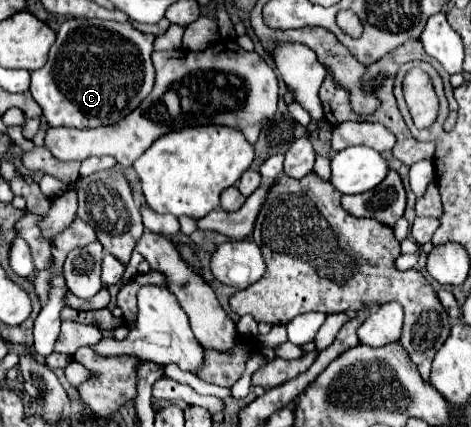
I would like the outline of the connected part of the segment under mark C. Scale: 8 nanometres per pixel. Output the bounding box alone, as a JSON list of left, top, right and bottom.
[30,19,154,129]

